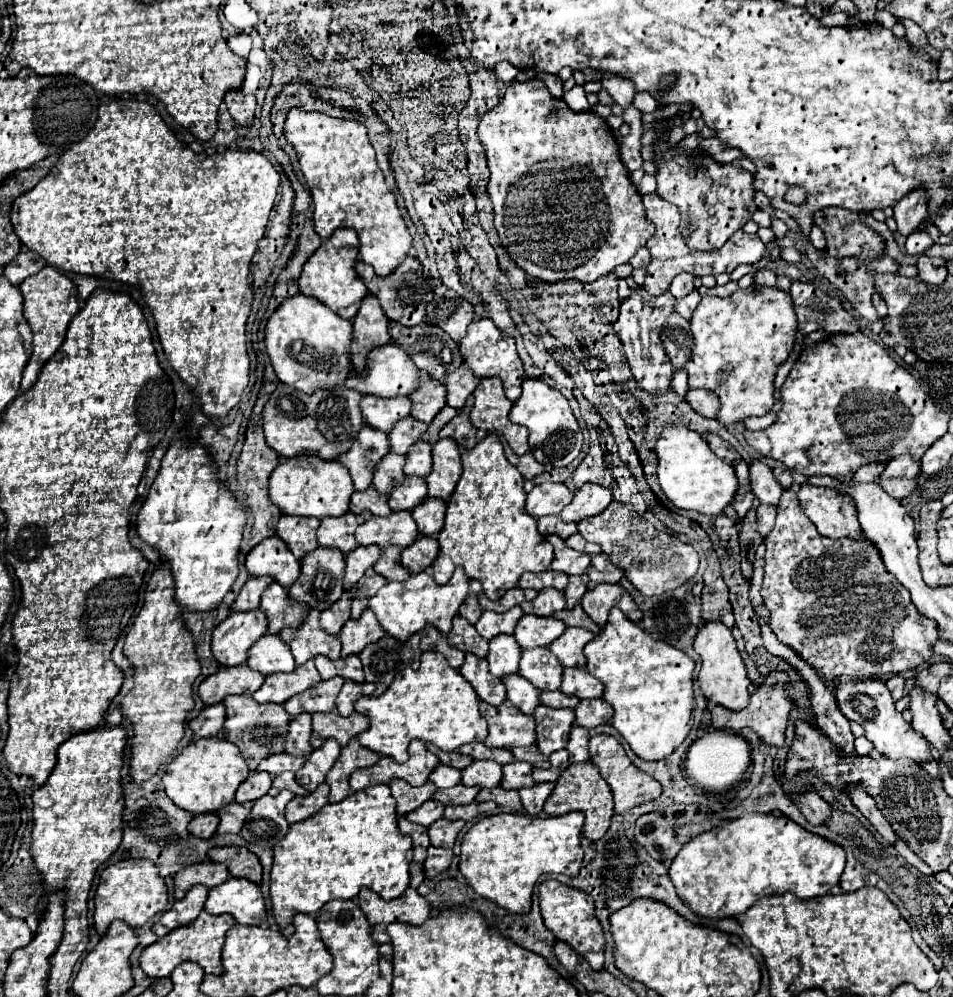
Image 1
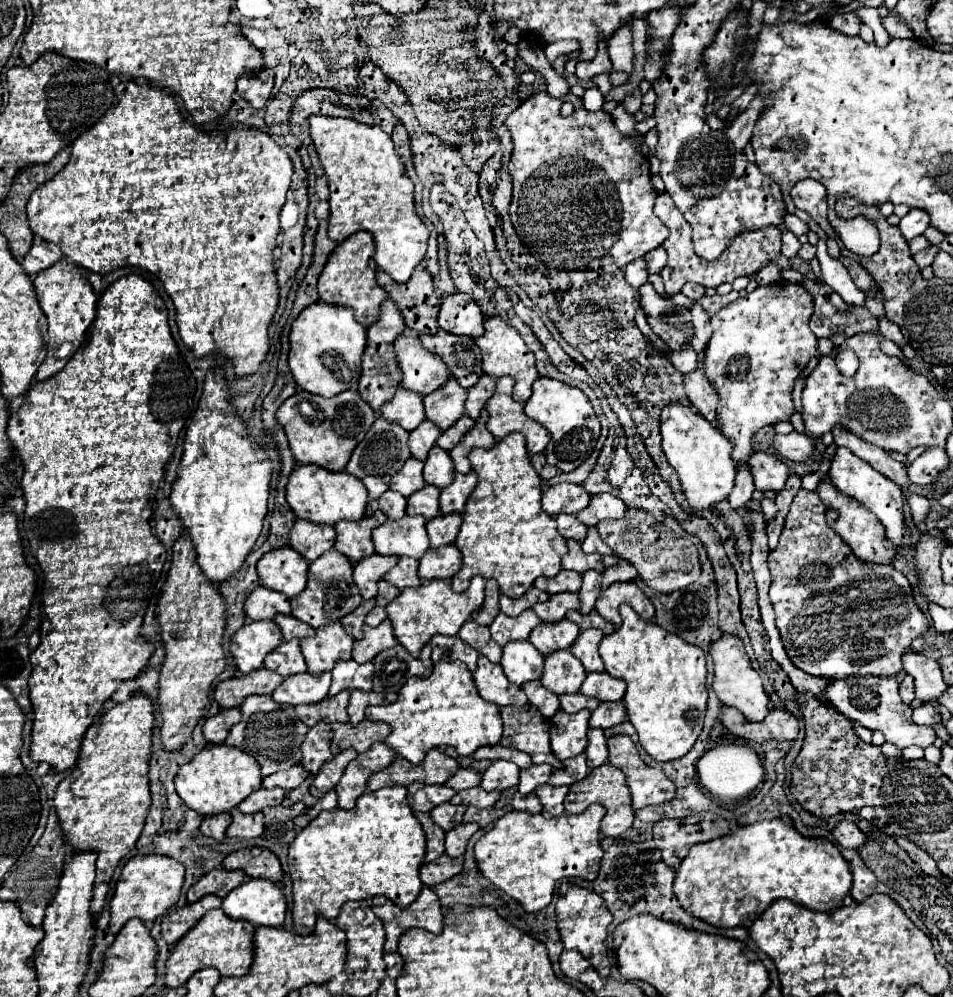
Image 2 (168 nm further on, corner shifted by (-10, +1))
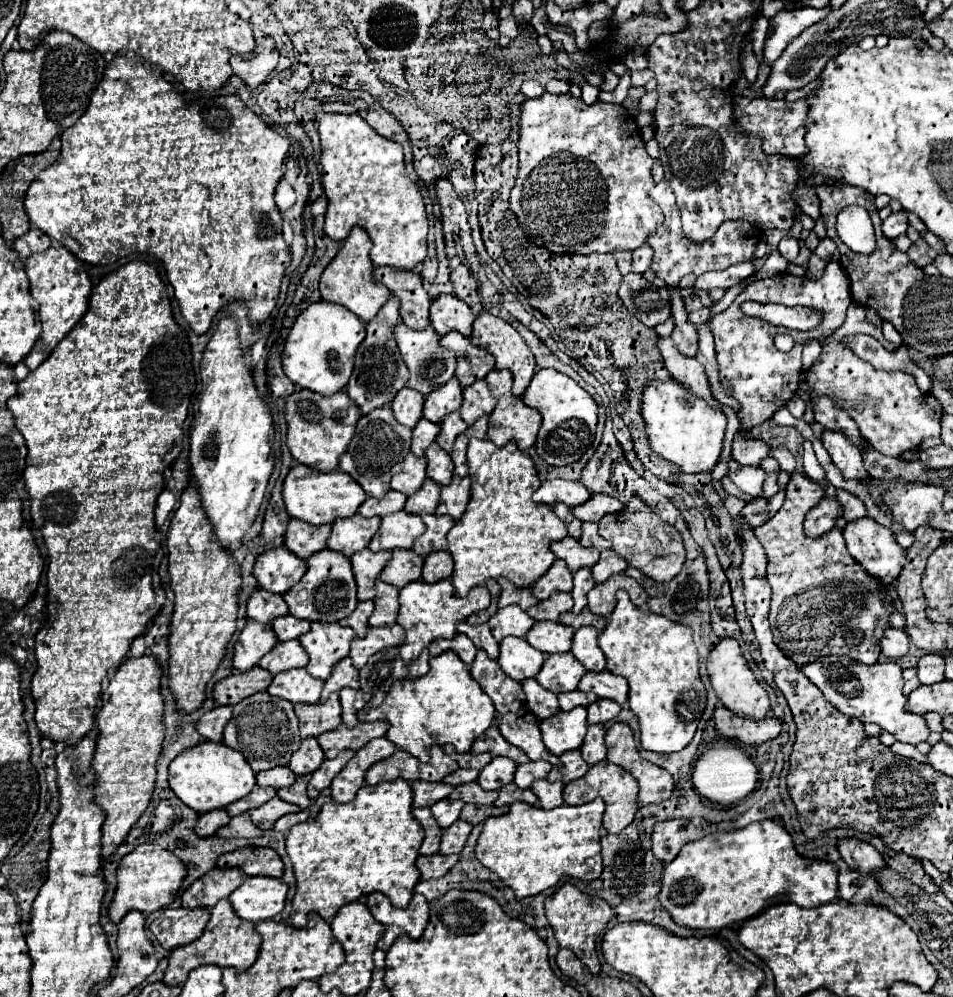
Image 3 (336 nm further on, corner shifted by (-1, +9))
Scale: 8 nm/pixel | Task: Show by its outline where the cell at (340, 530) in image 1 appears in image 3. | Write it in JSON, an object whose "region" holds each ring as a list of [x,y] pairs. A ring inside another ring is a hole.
{"region":[[[359,513],[347,519],[339,519],[333,523],[331,537],[327,541],[327,549],[343,553],[345,557],[351,557],[353,553],[365,549],[371,541],[371,537],[377,533],[381,525],[381,517],[365,519]]]}

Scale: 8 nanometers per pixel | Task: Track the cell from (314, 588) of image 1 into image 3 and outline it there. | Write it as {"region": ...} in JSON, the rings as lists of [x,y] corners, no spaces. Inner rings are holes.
{"region":[[[323,549],[307,559],[307,573],[303,575],[303,581],[295,585],[291,591],[283,595],[283,599],[289,605],[289,613],[307,619],[307,621],[321,621],[321,623],[337,623],[345,617],[349,617],[359,599],[357,599],[357,585],[351,571],[351,561],[343,557],[341,553],[335,553],[331,549]]]}

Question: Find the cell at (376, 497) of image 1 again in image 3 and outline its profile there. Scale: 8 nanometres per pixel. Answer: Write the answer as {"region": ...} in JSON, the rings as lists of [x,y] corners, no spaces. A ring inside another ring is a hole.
{"region":[[[389,491],[383,499],[379,499],[377,503],[373,503],[373,515],[379,515],[379,517],[385,517],[389,513],[395,513],[395,511],[401,511],[403,505],[407,501],[407,495],[405,493],[399,493],[399,491]]]}

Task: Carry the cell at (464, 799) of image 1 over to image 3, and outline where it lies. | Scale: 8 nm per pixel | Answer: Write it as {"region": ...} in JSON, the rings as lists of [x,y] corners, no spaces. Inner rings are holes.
{"region":[[[465,783],[457,787],[449,797],[461,799],[465,803],[475,803],[475,805],[493,805],[497,799],[497,791],[483,791],[477,783]]]}

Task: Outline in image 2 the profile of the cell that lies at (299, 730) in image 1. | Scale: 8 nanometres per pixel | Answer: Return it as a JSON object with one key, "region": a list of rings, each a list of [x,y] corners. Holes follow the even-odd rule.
{"region":[[[320,721],[320,725],[310,727],[310,731],[306,733],[304,743],[300,745],[300,749],[302,749],[302,765],[312,775],[318,773],[318,769],[322,767],[324,761],[330,761],[332,759],[330,741],[332,741],[330,723]]]}

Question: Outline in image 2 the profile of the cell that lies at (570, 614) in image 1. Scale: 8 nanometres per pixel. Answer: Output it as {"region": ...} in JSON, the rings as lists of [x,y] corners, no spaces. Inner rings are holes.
{"region":[[[592,611],[588,615],[582,617],[582,623],[580,623],[580,629],[588,629],[588,627],[598,627],[598,629],[604,629],[608,625],[608,621],[604,617],[598,615],[598,611]]]}

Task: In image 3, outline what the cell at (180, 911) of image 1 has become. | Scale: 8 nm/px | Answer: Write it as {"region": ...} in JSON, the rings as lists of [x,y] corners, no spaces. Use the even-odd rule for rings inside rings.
{"region":[[[165,909],[161,919],[151,923],[151,933],[165,951],[173,951],[181,945],[193,943],[203,935],[209,921],[209,909]]]}

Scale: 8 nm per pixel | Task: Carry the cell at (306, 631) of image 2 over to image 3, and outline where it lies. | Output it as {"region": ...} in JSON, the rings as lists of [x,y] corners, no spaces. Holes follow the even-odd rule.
{"region":[[[285,615],[285,617],[277,617],[273,621],[273,629],[279,641],[289,641],[289,639],[297,639],[299,635],[307,633],[309,629],[309,621],[305,619],[297,619],[293,615]]]}

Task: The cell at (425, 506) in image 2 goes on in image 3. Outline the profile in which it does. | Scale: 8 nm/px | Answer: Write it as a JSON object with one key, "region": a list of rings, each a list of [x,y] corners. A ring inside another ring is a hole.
{"region":[[[427,479],[423,483],[423,487],[411,495],[405,503],[405,511],[407,513],[415,513],[415,515],[423,515],[423,513],[435,513],[437,505],[439,505],[439,493],[441,493],[441,485],[437,485],[435,481]]]}

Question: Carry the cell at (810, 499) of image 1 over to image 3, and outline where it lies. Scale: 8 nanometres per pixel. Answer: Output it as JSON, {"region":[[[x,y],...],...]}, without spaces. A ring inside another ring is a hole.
{"region":[[[869,517],[849,523],[843,531],[843,537],[845,537],[851,557],[863,567],[863,571],[871,573],[871,577],[875,577],[877,581],[883,581],[883,585],[887,585],[887,587],[899,577],[901,569],[907,565],[907,551],[895,541],[893,533]]]}

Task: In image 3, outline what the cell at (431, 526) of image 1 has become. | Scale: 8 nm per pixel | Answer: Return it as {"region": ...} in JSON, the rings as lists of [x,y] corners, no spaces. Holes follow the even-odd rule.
{"region":[[[421,515],[423,523],[427,525],[427,531],[415,539],[413,551],[421,557],[427,557],[427,553],[433,551],[443,551],[447,549],[447,533],[455,525],[455,521],[447,515]]]}

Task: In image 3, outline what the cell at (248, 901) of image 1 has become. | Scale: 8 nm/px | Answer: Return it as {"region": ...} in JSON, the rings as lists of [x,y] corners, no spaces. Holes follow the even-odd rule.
{"region":[[[247,877],[243,885],[229,895],[229,901],[241,919],[259,923],[283,911],[287,893],[289,887],[281,879]]]}

